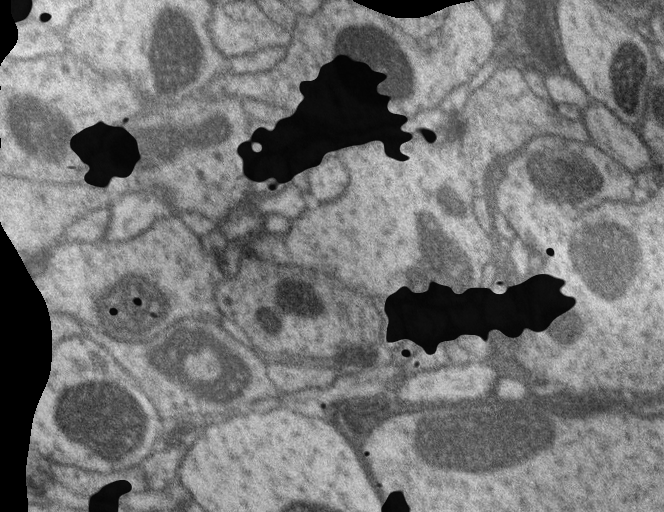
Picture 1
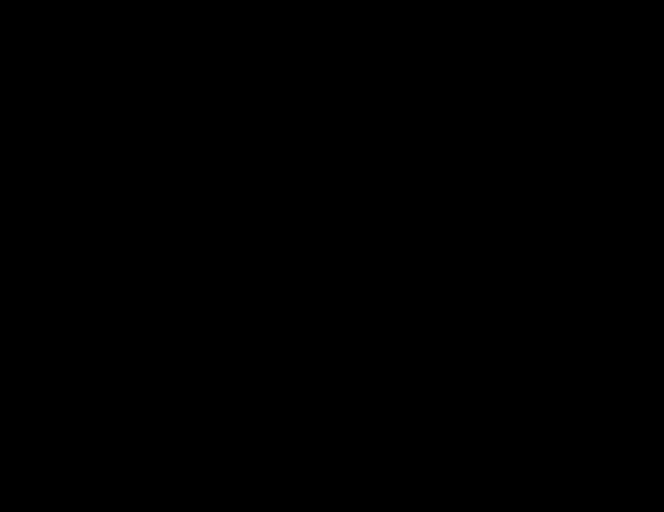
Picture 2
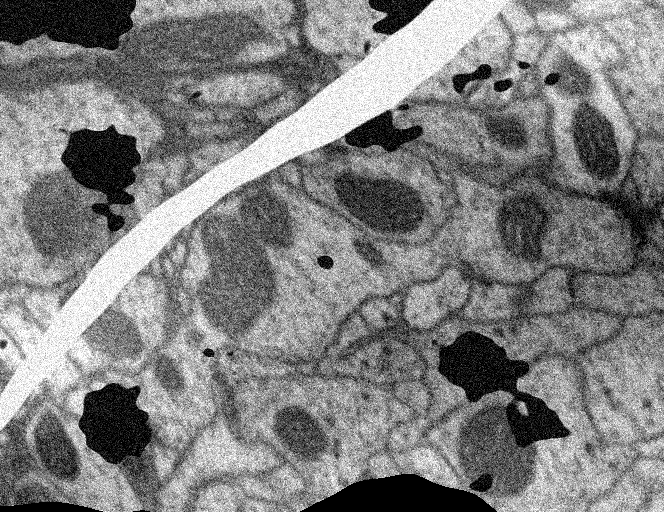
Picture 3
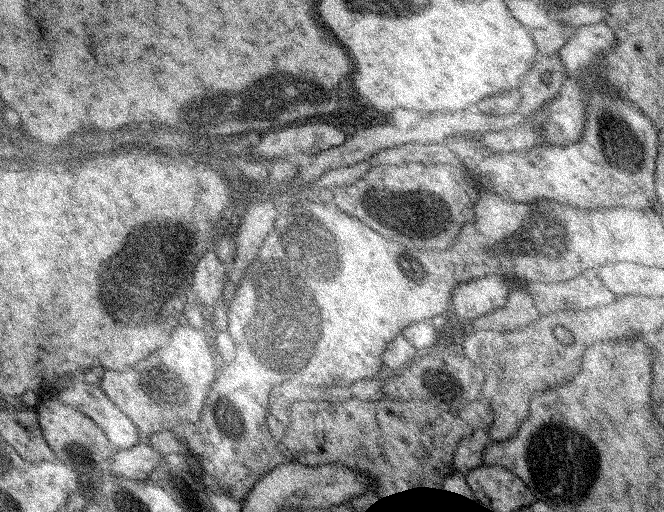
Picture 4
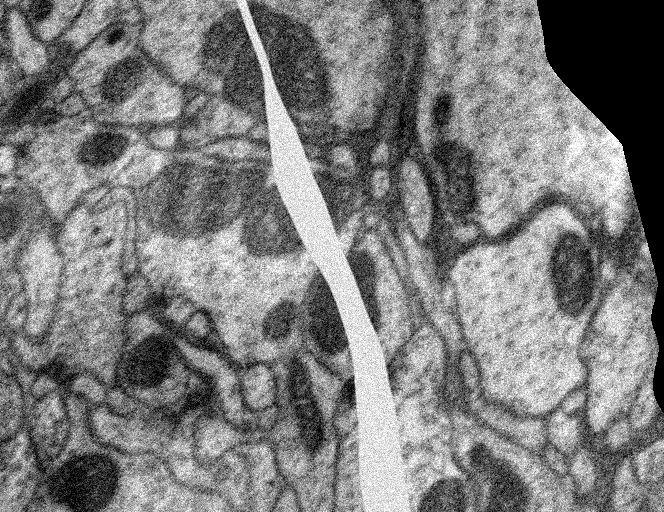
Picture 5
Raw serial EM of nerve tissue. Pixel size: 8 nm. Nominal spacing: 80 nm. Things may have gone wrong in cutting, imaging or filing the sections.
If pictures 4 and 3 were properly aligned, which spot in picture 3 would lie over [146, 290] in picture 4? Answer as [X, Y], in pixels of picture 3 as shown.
[76, 208]

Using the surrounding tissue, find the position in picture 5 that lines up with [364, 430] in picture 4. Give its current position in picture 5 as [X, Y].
[86, 295]

